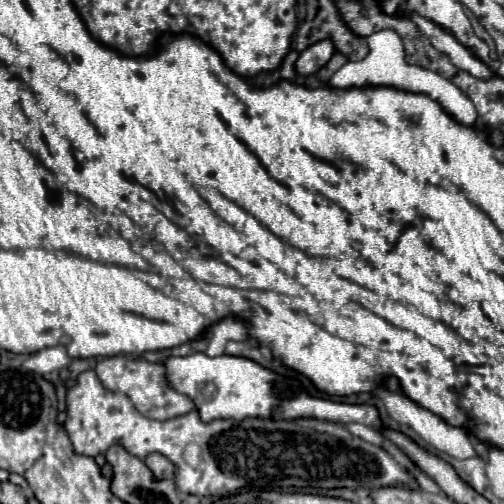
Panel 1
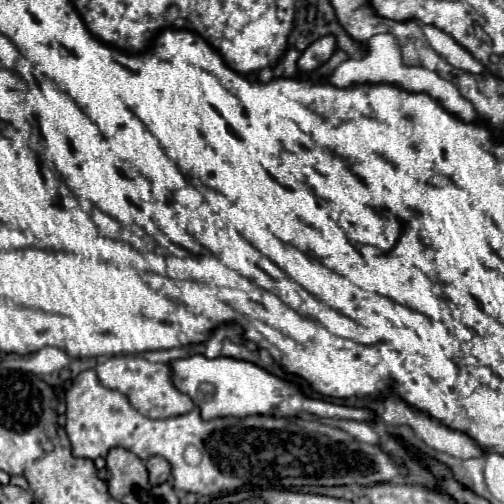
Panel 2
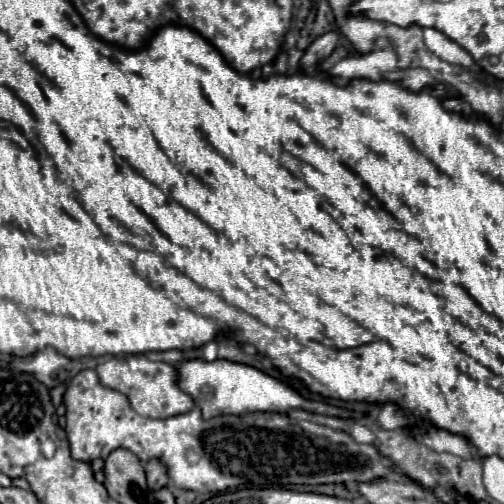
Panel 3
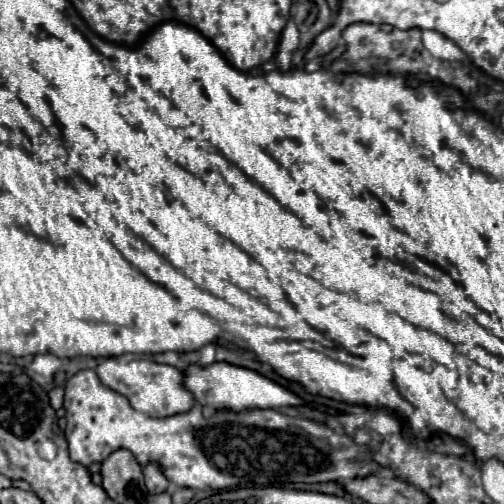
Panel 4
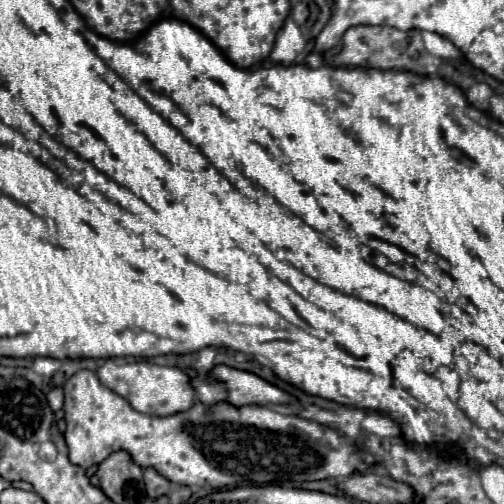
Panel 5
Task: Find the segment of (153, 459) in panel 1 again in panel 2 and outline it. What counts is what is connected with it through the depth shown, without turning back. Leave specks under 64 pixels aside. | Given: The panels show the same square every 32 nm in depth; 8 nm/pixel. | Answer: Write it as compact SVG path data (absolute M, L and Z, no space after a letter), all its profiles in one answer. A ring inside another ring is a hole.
M150 456L146 460L146 468L150 472L150 482L152 484L162 484L166 480L170 480L170 464L162 458L162 456Z

